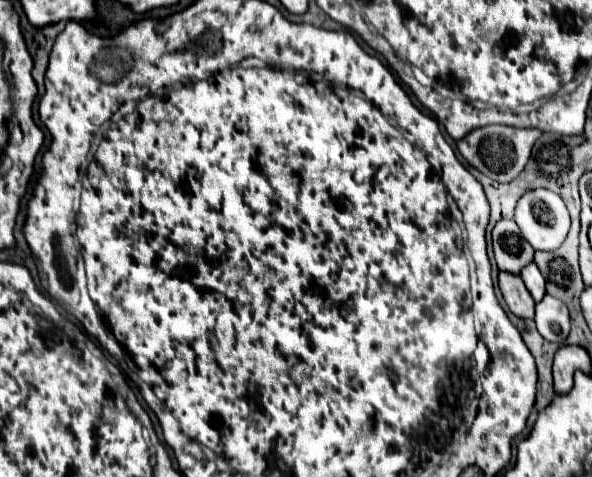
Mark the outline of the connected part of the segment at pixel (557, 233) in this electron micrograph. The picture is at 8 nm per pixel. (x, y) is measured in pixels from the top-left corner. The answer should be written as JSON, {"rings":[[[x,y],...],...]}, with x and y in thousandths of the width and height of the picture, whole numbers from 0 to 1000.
{"rings":[[[927,396],[890,400],[870,438],[870,468],[907,526],[938,526],[961,488],[961,442]]]}

